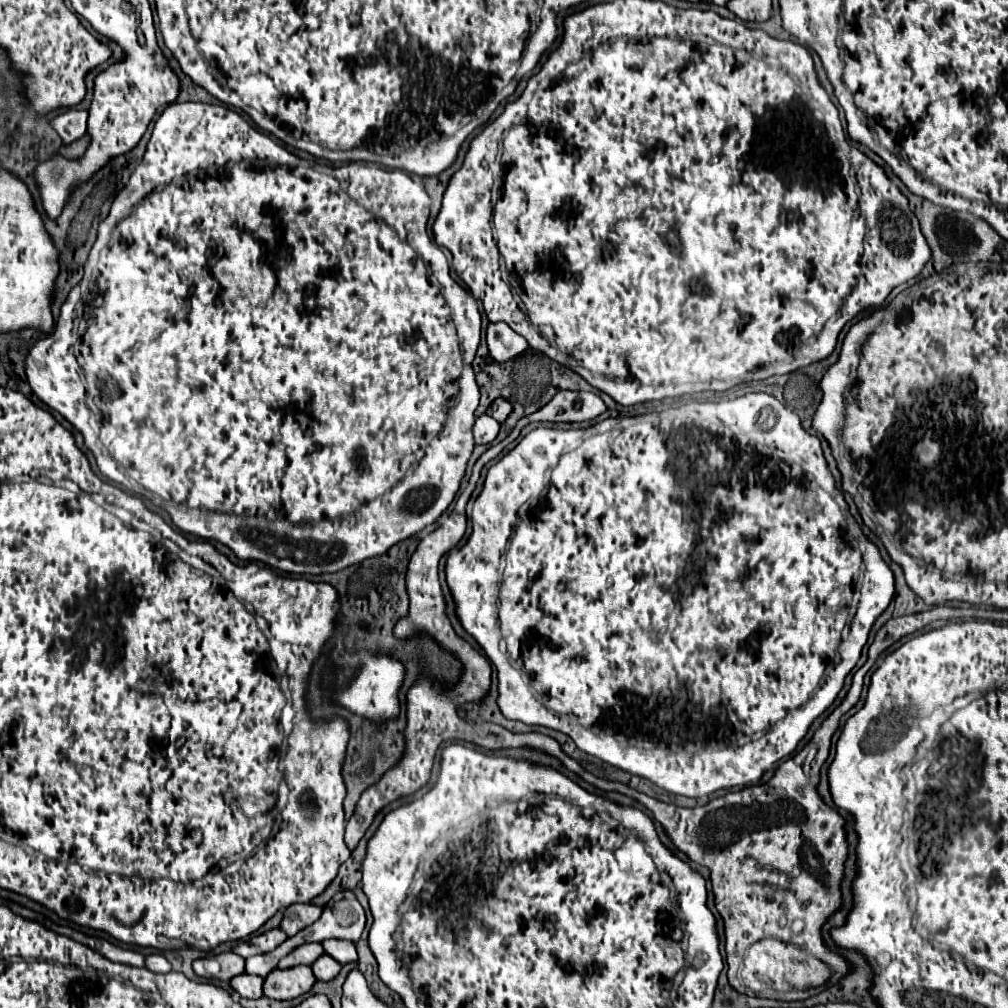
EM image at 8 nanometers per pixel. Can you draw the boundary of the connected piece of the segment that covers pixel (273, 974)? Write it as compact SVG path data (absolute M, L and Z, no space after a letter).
M290 967L290 969L274 969L264 979L264 997L270 999L294 999L302 993L310 991L316 977L310 967Z

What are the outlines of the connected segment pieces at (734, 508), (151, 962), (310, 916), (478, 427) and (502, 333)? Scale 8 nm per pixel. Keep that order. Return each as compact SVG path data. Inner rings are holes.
M746 393L720 403L692 401L660 413L638 415L634 421L604 419L586 429L532 429L510 453L488 469L482 493L472 509L472 535L464 547L450 551L444 571L460 625L478 641L498 669L496 703L506 719L562 731L588 755L632 775L646 777L654 785L684 797L706 797L728 787L756 785L774 763L794 753L812 723L838 697L846 675L860 659L874 621L894 595L894 575L880 557L878 547L862 535L844 495L836 489L820 439L804 431L798 415L768 393ZM762 459L774 460L776 463L770 463L770 469L778 469L782 477L750 477L746 467L740 467L742 461Z
M152 953L152 955L146 957L146 969L154 971L154 973L166 973L166 971L170 971L172 967L170 967L170 963L166 961L164 955L160 955L160 953Z
M294 903L294 905L284 909L284 917L282 917L280 929L288 937L292 937L298 931L302 931L304 927L312 925L320 915L322 915L322 907L318 907L314 903Z
M480 415L474 423L474 441L476 441L476 445L492 443L498 435L498 429L500 429L500 423L496 419L492 419L490 415Z
M490 323L486 337L488 337L490 355L498 363L504 363L504 361L512 359L514 355L520 355L528 347L526 339L516 335L514 329L510 329L510 325L506 325L506 323Z

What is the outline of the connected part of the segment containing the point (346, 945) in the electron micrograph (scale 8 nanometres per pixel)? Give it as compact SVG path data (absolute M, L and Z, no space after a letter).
M326 939L326 941L322 941L322 947L324 947L324 953L328 953L330 957L334 957L340 965L354 963L354 961L358 959L356 947L354 947L354 943L350 943L350 941Z

